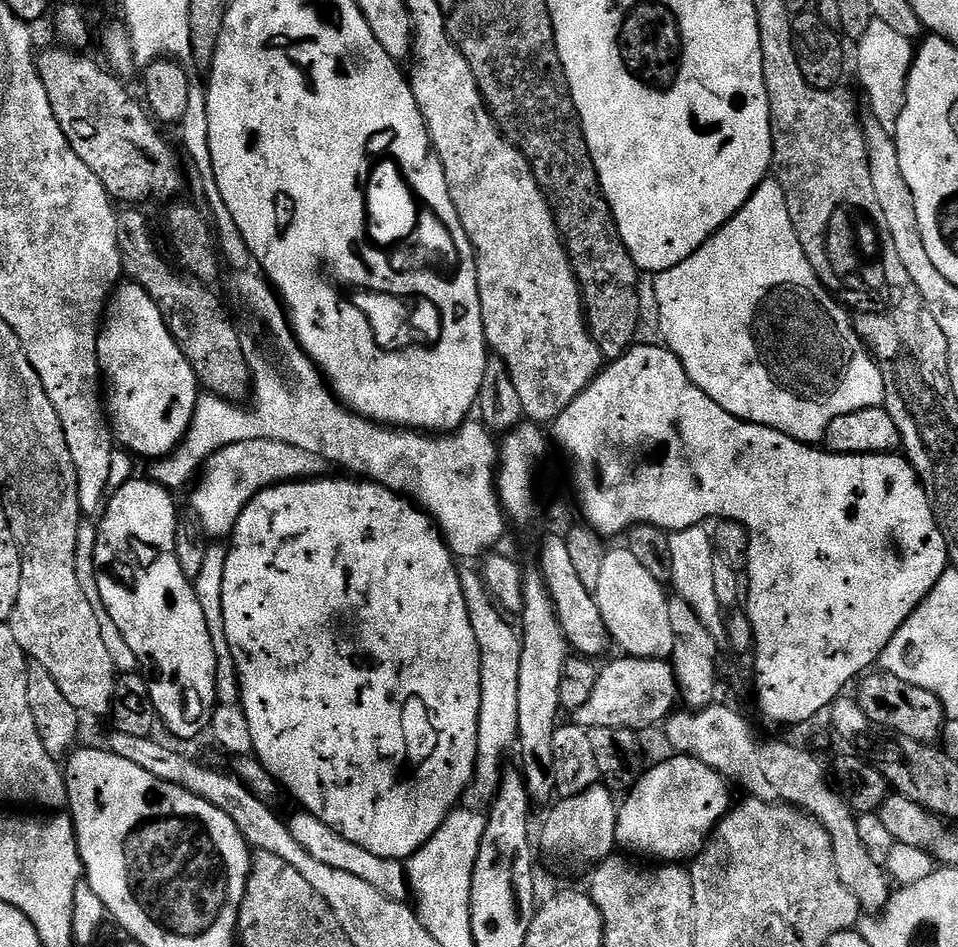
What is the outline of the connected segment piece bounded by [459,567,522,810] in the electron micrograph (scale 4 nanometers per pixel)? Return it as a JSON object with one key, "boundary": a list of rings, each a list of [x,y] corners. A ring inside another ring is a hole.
{"boundary":[[[472,568],[459,569],[462,594],[470,610],[470,626],[474,626],[474,638],[478,638],[480,651],[480,717],[478,718],[478,758],[472,775],[472,783],[462,797],[468,810],[484,810],[500,793],[502,773],[505,771],[504,755],[513,751],[518,730],[518,682],[520,681],[520,649],[522,636],[508,625],[509,617],[488,594],[484,577]]]}

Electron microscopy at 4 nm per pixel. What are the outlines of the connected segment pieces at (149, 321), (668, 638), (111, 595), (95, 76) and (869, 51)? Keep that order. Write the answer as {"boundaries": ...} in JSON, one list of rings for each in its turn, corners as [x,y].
{"boundaries":[[[[124,282],[110,297],[110,311],[103,321],[96,340],[100,375],[106,385],[106,415],[117,445],[129,448],[145,458],[170,456],[183,440],[195,414],[196,401],[202,395],[202,385],[190,362],[176,345],[158,306],[142,290],[142,286]]],[[[620,546],[607,553],[602,562],[602,574],[594,595],[602,622],[606,622],[609,637],[616,640],[630,656],[641,656],[647,660],[662,660],[676,651],[676,634],[670,624],[669,593],[664,593],[665,585],[656,579],[626,546]]],[[[147,478],[128,480],[116,493],[114,492],[107,497],[106,511],[103,513],[96,530],[96,577],[98,578],[98,590],[102,594],[102,602],[104,603],[104,608],[108,611],[108,615],[115,618],[116,628],[122,630],[122,638],[126,638],[130,650],[134,650],[137,665],[150,677],[148,689],[150,690],[150,698],[156,707],[159,723],[163,727],[165,724],[178,739],[192,740],[203,728],[205,731],[211,725],[212,716],[218,707],[216,698],[216,651],[214,650],[214,642],[210,638],[206,614],[202,614],[202,606],[196,597],[193,581],[188,580],[186,574],[182,574],[182,566],[178,566],[178,558],[174,550],[174,534],[176,533],[176,522],[178,519],[176,504],[172,501],[174,496],[169,489],[164,488],[160,484],[152,483]]],[[[60,47],[60,48],[52,48],[49,50],[49,52],[41,51],[38,56],[38,67],[40,69],[40,77],[42,78],[42,82],[46,86],[46,94],[50,94],[50,106],[54,106],[54,118],[58,118],[58,126],[62,126],[62,134],[66,134],[66,142],[70,142],[70,146],[74,150],[74,154],[78,154],[78,158],[82,158],[82,162],[86,162],[86,166],[90,166],[90,170],[94,170],[94,174],[98,174],[98,178],[102,182],[102,186],[106,186],[106,190],[108,191],[109,196],[112,197],[113,201],[116,201],[116,202],[140,202],[140,201],[136,201],[136,200],[148,200],[151,198],[151,196],[153,196],[153,198],[156,200],[168,200],[169,199],[168,201],[171,201],[173,198],[176,198],[176,197],[171,198],[171,196],[178,195],[180,192],[180,187],[182,187],[184,184],[184,176],[182,173],[180,173],[180,160],[178,157],[176,157],[175,150],[172,149],[170,145],[168,145],[167,138],[164,137],[163,134],[159,132],[159,130],[161,131],[161,129],[158,127],[157,121],[155,119],[153,119],[153,117],[150,115],[147,107],[145,107],[145,105],[143,103],[141,103],[141,101],[139,99],[137,99],[137,97],[136,97],[136,100],[137,100],[136,101],[135,98],[132,97],[130,93],[128,93],[128,88],[126,85],[124,85],[127,83],[125,83],[125,81],[123,79],[121,79],[121,77],[115,75],[111,71],[109,71],[109,69],[107,67],[101,66],[101,68],[99,68],[99,66],[96,65],[94,61],[83,60],[83,58],[80,57],[83,55],[77,54],[75,51],[72,51],[72,50],[65,50],[63,47]]],[[[873,19],[864,36],[859,37],[856,48],[856,68],[860,71],[860,84],[868,95],[872,107],[870,116],[882,124],[886,131],[895,133],[898,118],[904,109],[908,89],[908,71],[912,68],[914,44],[909,37],[898,34],[894,26]]]]}

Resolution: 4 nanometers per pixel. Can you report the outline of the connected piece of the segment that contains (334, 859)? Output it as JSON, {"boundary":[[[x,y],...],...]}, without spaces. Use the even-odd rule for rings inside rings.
{"boundary":[[[297,810],[292,817],[287,817],[286,825],[288,831],[294,834],[297,842],[314,858],[318,858],[318,862],[322,862],[334,870],[346,870],[346,874],[354,874],[354,878],[368,882],[370,886],[374,886],[374,890],[378,890],[390,900],[404,902],[409,899],[410,881],[405,865],[401,861],[370,854],[370,850],[350,842],[342,834],[338,834],[330,826],[326,826],[326,822],[322,822],[311,812]]]}

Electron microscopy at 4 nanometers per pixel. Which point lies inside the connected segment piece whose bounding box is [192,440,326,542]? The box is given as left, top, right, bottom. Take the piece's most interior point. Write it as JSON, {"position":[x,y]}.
{"position":[237,473]}

